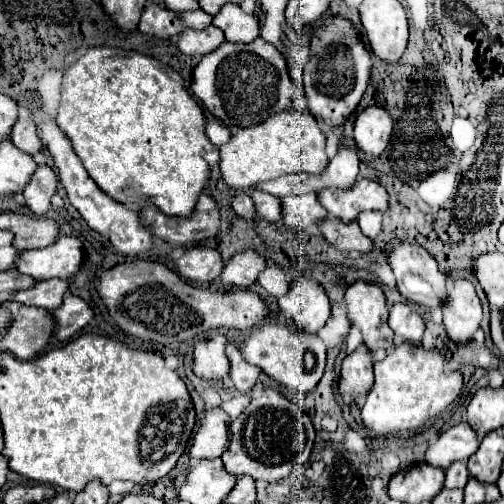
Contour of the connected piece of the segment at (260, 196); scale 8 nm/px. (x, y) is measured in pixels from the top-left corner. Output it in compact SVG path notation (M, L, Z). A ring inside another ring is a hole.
M254 190L252 200L256 202L256 212L262 218L266 218L270 222L280 222L280 198L260 192L260 190Z

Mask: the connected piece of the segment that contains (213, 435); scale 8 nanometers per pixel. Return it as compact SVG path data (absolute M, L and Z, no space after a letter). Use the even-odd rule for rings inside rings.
M222 408L206 412L200 430L190 446L190 460L220 458L230 442L230 416Z

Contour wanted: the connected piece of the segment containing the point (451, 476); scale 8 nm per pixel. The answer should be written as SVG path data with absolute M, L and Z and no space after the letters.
M454 462L452 468L446 470L446 488L464 488L468 482L468 470L466 470L466 462Z

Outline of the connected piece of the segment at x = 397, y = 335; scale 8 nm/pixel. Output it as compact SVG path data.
M396 304L390 308L390 318L388 318L390 328L394 330L394 344L422 344L422 334L424 334L424 320L422 316L406 304Z

